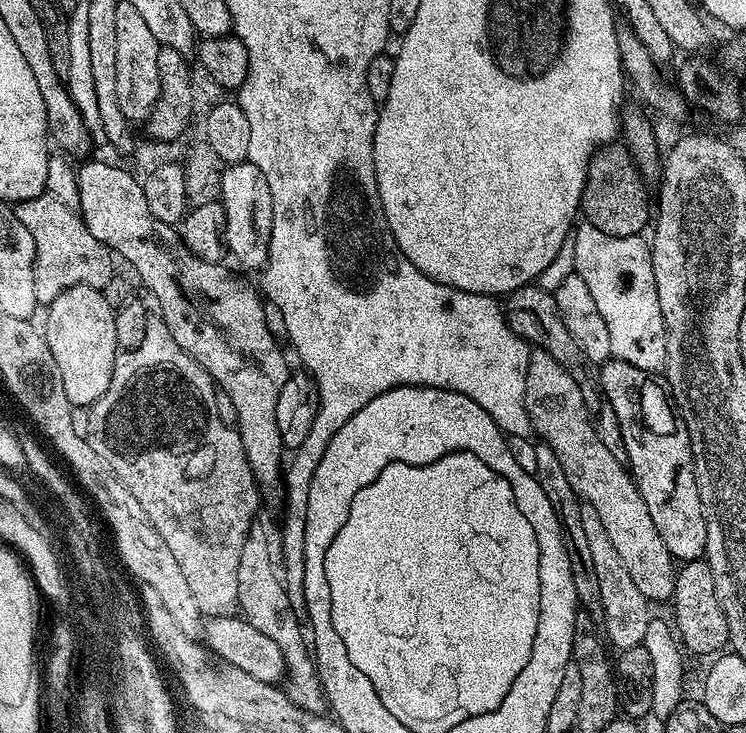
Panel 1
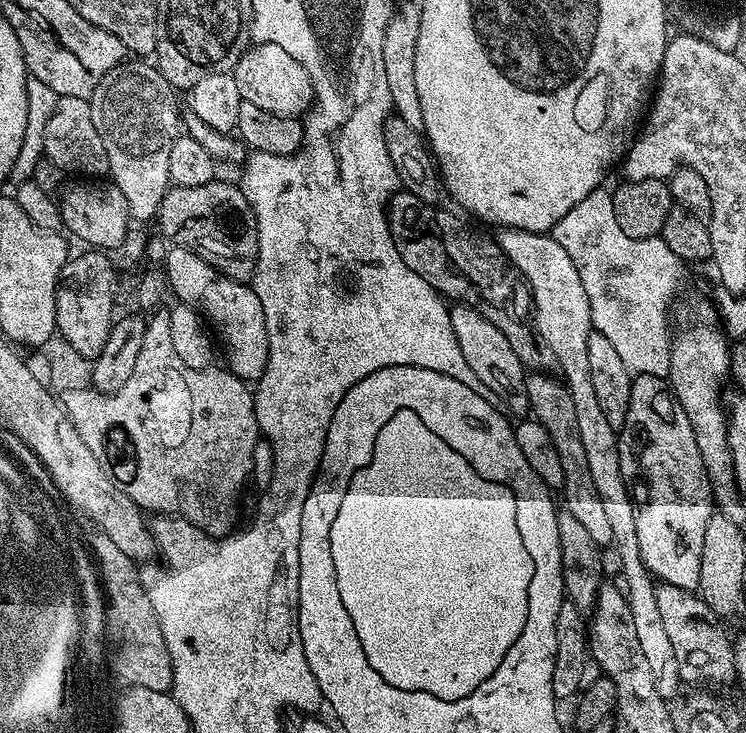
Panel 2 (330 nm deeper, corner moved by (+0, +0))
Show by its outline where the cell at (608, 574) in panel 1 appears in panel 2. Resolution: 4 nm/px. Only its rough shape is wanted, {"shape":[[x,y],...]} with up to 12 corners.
{"shape":[[539,370],[528,407],[550,434],[564,475],[563,507],[590,538],[612,544],[563,379]]}

